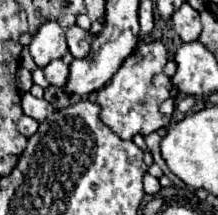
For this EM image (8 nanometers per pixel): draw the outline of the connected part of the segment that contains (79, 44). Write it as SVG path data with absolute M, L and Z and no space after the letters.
M70 26L66 30L66 40L68 40L68 50L72 56L76 58L84 58L90 50L90 42L92 42L92 34L88 34L86 30L82 30L80 26Z

